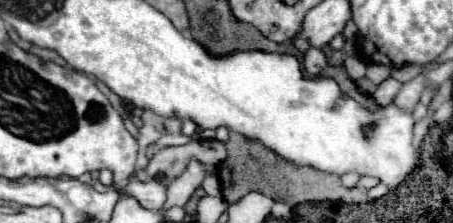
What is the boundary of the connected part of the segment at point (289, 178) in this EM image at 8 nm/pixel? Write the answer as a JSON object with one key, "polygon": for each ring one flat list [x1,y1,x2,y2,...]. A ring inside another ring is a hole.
{"polygon":[[230,131,230,139,226,143,228,157,218,165,218,177,222,183,222,195,232,205,238,203,246,193,260,191,276,201,286,201,292,205,304,201,344,201,344,203,368,203,368,189,354,185,352,189,342,185,340,175,324,173,312,167,298,167,256,139,248,139,236,131]]}

